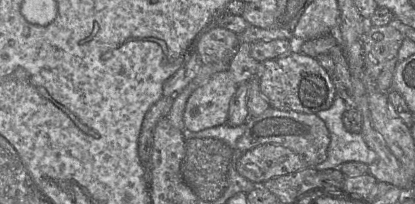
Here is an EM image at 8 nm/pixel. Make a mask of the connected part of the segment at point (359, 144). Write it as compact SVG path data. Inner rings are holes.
M336 96L330 108L315 113L325 122L330 134L327 158L315 166L317 171L337 168L345 162L357 161L369 165L374 161L374 154L362 136L345 129L342 116L346 109L345 101Z

